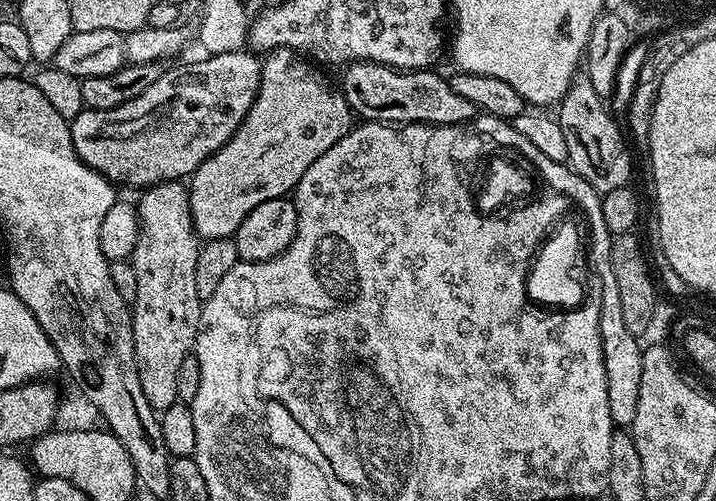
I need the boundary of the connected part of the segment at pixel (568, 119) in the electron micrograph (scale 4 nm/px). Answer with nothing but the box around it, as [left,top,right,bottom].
[558,74,632,193]

